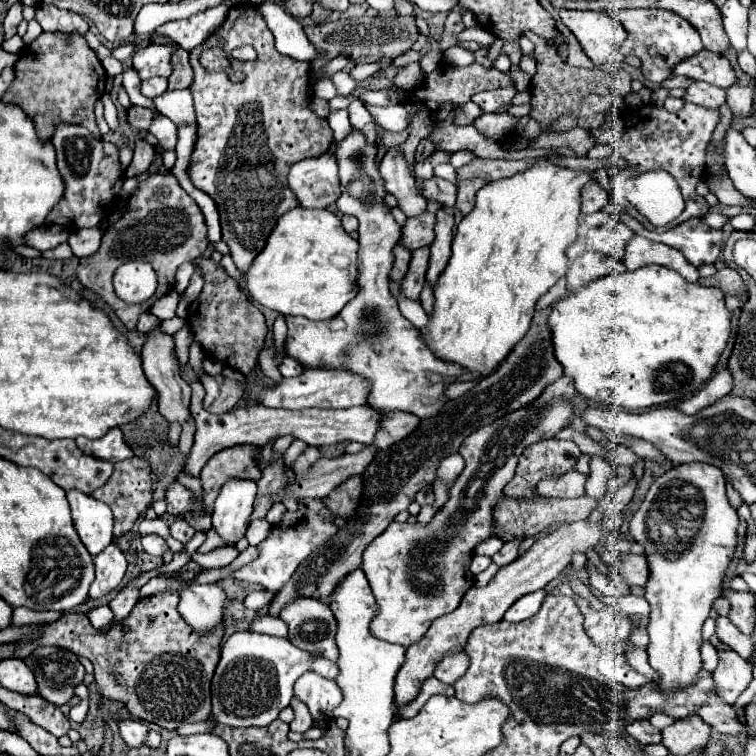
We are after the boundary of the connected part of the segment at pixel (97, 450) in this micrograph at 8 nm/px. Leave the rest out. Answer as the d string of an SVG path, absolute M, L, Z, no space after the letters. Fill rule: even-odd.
M111 429L105 437L101 439L85 439L85 437L77 437L77 447L87 453L93 455L97 459L105 459L109 463L119 463L125 459L131 459L135 453L133 449L125 443L121 429Z

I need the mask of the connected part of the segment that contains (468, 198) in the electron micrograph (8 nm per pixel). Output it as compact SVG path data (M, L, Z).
M467 179L467 181L459 181L459 183L457 183L459 191L457 191L457 205L455 205L455 207L457 207L463 215L467 215L467 213L473 211L475 193L477 193L483 185L487 185L487 181L483 181L483 179Z

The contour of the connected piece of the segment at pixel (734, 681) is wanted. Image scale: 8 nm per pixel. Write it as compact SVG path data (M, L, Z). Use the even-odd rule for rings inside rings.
M735 651L719 653L719 665L713 671L713 681L717 685L717 695L727 705L735 705L737 697L747 689L751 679L753 675L749 661L741 659Z

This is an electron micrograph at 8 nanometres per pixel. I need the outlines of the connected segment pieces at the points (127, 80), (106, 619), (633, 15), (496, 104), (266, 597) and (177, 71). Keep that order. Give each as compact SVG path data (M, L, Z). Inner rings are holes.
M127 69L123 71L123 87L127 89L129 93L129 99L133 105L141 105L141 107L153 107L153 101L143 97L139 87L141 87L141 79L137 77L137 71L135 69Z
M103 605L103 607L91 609L89 621L95 625L95 629L99 629L99 631L109 631L109 629L113 627L113 623L115 623L115 615L113 615L113 611L111 611L107 605Z
M615 9L609 11L609 15L619 21L625 31L627 39L621 45L623 55L635 55L641 59L641 73L649 83L661 85L665 79L673 77L673 65L679 65L685 61L685 57L691 57L693 53L703 51L701 37L697 29L687 25L687 21L671 11L661 9Z
M501 87L495 91L483 91L479 99L473 99L485 113L495 113L495 111L503 111L507 107L511 107L511 99L517 93L515 87Z
M253 591L253 593L249 593L249 595L245 597L243 605L245 605L247 609L251 609L251 611L259 611L259 609L263 609L265 605L269 605L271 599L273 599L273 593L271 593L271 591Z
M181 47L173 53L173 75L169 77L169 87L167 91L175 91L175 89L189 89L189 85L193 83L193 69L187 61L187 51L183 51Z

